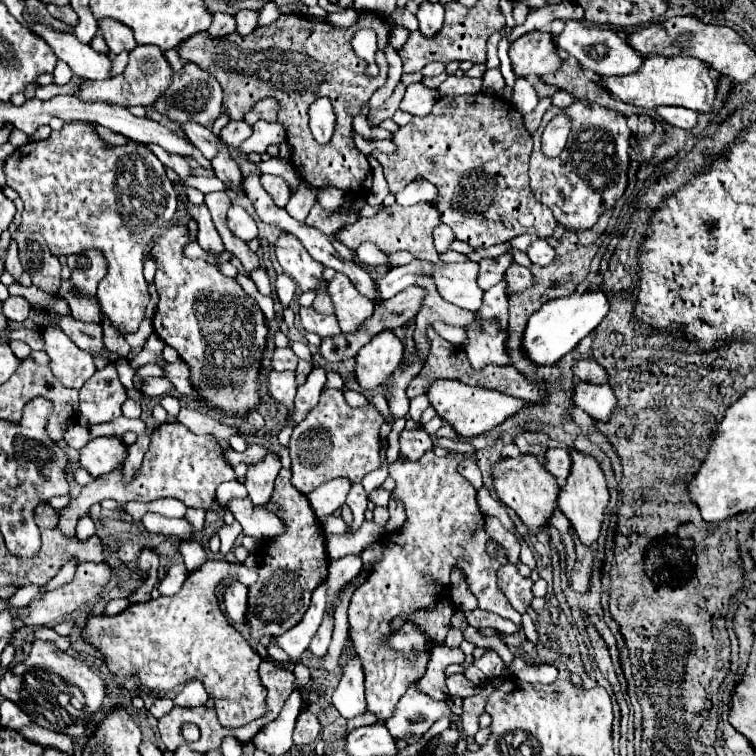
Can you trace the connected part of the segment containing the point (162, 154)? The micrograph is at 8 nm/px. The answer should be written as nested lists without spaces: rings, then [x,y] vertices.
[[[149,144],[147,148],[151,148],[153,152],[155,152],[155,156],[165,164],[165,168],[171,168],[171,170],[175,170],[181,178],[187,178],[187,176],[191,176],[191,168],[187,166],[187,162],[185,162],[185,158],[183,156],[177,156],[177,154],[171,154],[171,152],[165,152],[161,146],[157,146],[157,144]]]

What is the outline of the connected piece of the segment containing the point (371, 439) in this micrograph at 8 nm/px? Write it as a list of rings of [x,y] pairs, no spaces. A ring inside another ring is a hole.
[[[341,390],[321,392],[319,404],[307,414],[307,418],[293,428],[289,454],[291,454],[291,484],[309,494],[319,484],[333,478],[347,478],[351,484],[361,482],[369,472],[381,466],[379,460],[379,428],[383,416],[375,406],[353,408],[345,402]]]

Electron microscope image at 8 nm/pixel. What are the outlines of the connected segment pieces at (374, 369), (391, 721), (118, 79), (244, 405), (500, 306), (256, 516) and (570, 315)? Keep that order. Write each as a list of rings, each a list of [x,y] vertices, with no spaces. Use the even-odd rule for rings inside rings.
[[[383,330],[355,354],[355,380],[361,388],[377,388],[387,382],[387,374],[391,374],[391,370],[395,370],[401,360],[401,340],[391,330]]]
[[[415,684],[401,696],[401,700],[395,706],[395,712],[391,718],[385,720],[385,726],[389,734],[393,736],[399,750],[403,750],[409,744],[409,738],[423,736],[435,720],[441,716],[453,716],[455,722],[461,718],[453,714],[445,702],[433,700],[421,692],[417,692]]]
[[[137,46],[135,50],[129,52],[129,64],[123,74],[107,80],[87,80],[81,92],[77,94],[83,100],[105,100],[111,104],[121,104],[121,106],[151,106],[173,82],[173,70],[165,58],[165,50],[159,46]]]
[[[173,224],[167,228],[149,250],[149,256],[157,262],[155,286],[159,292],[157,312],[153,316],[155,334],[169,346],[173,346],[181,360],[191,368],[191,382],[201,396],[201,402],[209,408],[225,410],[237,418],[243,418],[245,412],[253,410],[259,404],[259,360],[265,348],[267,326],[265,316],[257,302],[245,294],[245,290],[235,282],[235,278],[227,278],[219,272],[217,266],[207,264],[205,260],[191,260],[183,254],[185,246],[193,242],[185,224]]]
[[[499,282],[491,290],[483,294],[483,304],[475,312],[475,320],[467,326],[467,340],[463,344],[463,352],[467,354],[471,366],[475,370],[487,366],[487,364],[507,364],[509,356],[505,350],[505,340],[507,340],[507,284]]]
[[[231,498],[225,508],[243,526],[243,532],[247,536],[267,540],[283,530],[283,524],[273,512],[265,510],[265,506],[255,506],[249,498]]]
[[[583,292],[571,294],[557,300],[545,302],[537,312],[533,312],[523,330],[521,350],[529,362],[535,366],[551,366],[567,352],[571,352],[581,338],[597,328],[597,324],[607,316],[609,300],[603,292]]]

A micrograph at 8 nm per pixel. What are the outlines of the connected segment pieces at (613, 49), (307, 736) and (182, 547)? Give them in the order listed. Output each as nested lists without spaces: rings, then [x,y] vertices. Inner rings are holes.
[[[567,20],[563,32],[553,34],[553,42],[555,42],[557,48],[563,48],[571,56],[575,56],[581,66],[593,70],[599,76],[631,74],[633,70],[639,68],[639,62],[643,62],[643,58],[639,54],[635,54],[631,50],[631,46],[627,46],[625,38],[621,34],[617,34],[615,30],[603,30],[603,28],[597,28],[597,26],[585,26],[579,20]]]
[[[303,710],[297,718],[297,726],[293,732],[295,744],[309,744],[319,736],[319,732],[321,732],[321,724],[319,724],[317,716],[311,714],[309,710]]]
[[[180,537],[177,552],[181,554],[181,558],[183,558],[183,562],[185,562],[185,566],[187,566],[189,572],[197,570],[207,560],[207,552],[203,550],[203,546],[199,542],[195,542],[193,537],[189,539]]]

